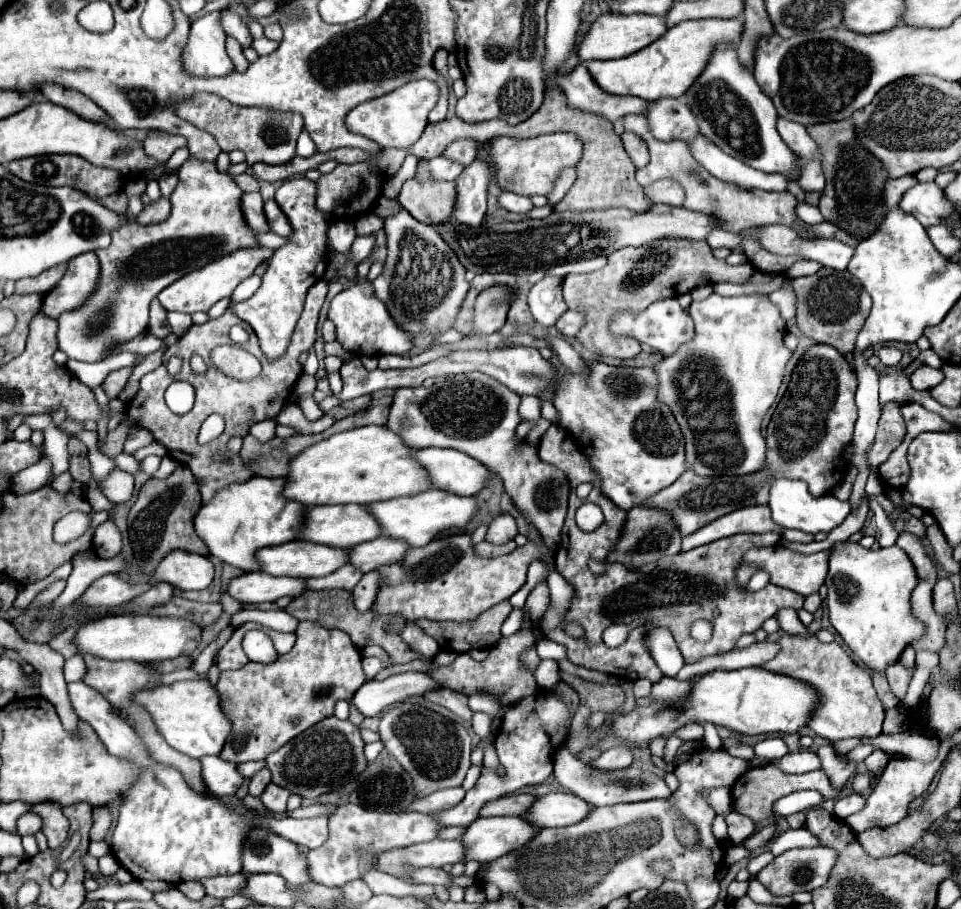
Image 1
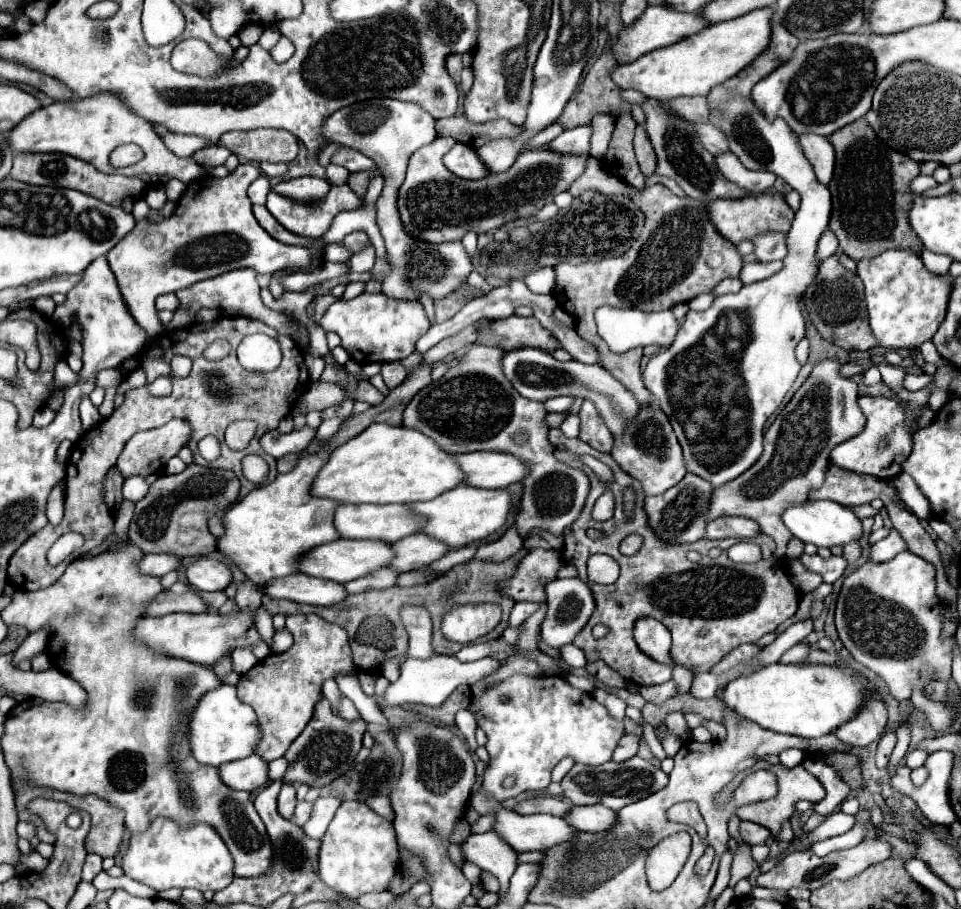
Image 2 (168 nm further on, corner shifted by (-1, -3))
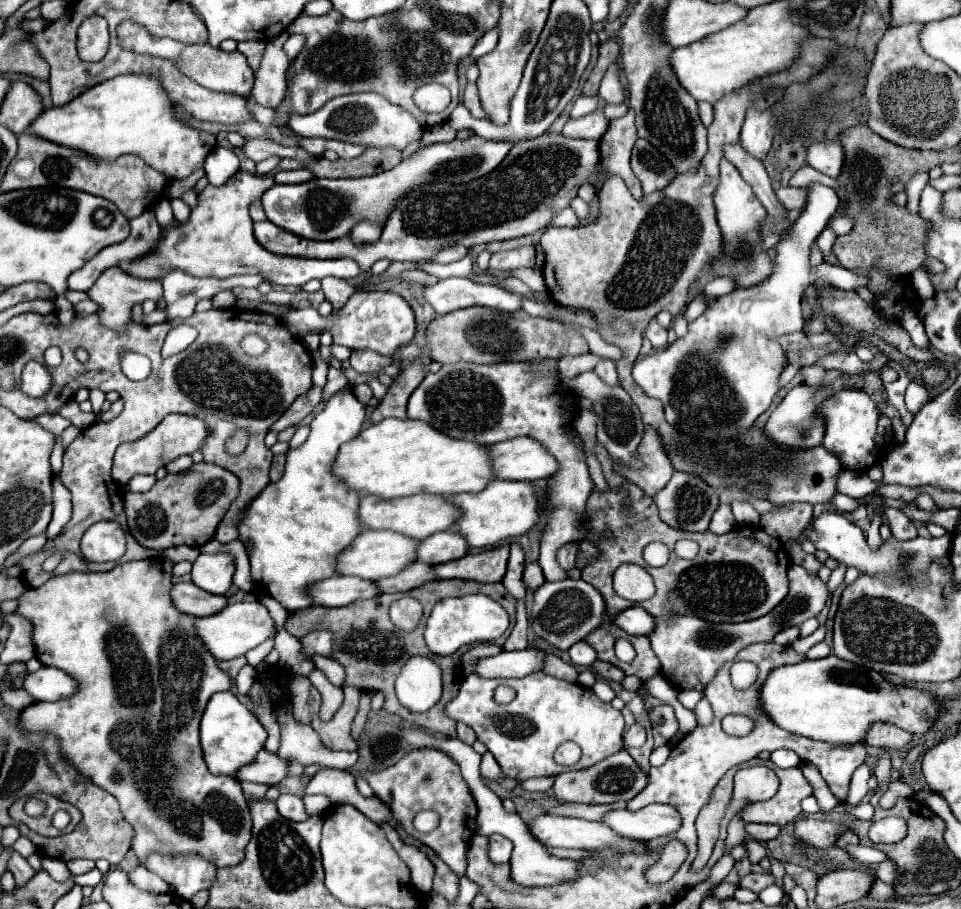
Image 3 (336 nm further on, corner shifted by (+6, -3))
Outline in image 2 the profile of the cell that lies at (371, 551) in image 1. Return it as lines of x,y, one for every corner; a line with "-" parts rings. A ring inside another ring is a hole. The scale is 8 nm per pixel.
415,533
409,537
403,537
395,543
391,543
391,549
395,557
387,565
389,569
395,569
397,573
407,573
413,569
421,569
423,565
429,565
437,559
441,559
449,547
441,541
431,541
431,537
423,533

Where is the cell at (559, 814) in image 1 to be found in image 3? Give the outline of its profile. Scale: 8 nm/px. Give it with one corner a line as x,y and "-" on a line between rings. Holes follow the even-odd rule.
662,803
648,805
640,811
612,811
602,821
620,835
640,837
642,841
672,835
680,829
680,813
672,805

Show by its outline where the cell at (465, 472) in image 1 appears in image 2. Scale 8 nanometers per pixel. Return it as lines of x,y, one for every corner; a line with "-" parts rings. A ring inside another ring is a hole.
463,453
455,455
463,471
463,483
481,489
503,489
525,477
525,465
507,453

